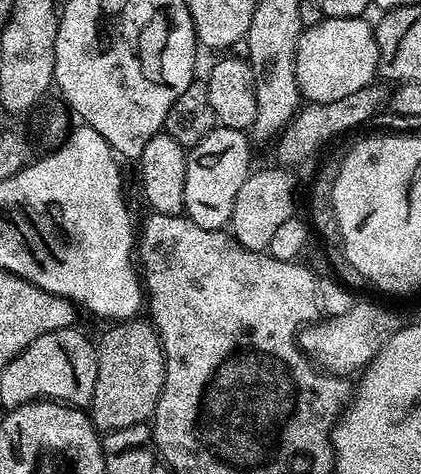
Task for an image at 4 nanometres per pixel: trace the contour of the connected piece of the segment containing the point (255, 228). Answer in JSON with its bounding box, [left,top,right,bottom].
[229,166,296,252]

